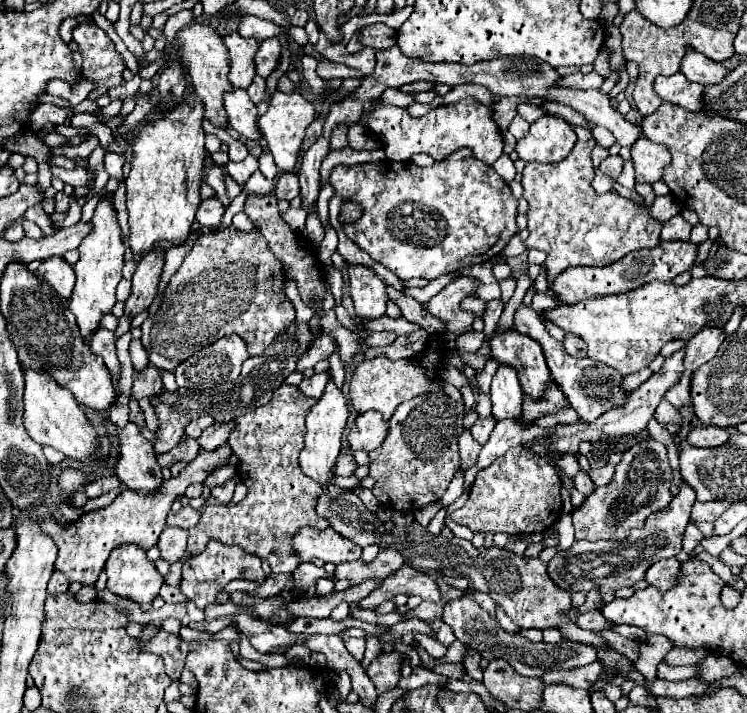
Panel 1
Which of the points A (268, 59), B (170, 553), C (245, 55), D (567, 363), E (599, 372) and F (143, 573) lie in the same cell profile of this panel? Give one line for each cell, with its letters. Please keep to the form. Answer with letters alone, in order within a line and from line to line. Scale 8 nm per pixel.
A
B
C
D E
F

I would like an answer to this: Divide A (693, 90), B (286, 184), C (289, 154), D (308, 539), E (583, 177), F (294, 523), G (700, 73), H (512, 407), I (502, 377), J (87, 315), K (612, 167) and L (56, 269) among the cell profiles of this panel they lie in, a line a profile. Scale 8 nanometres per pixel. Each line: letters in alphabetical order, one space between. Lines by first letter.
A
B
C
D
E
F
G
H I
J
K
L

